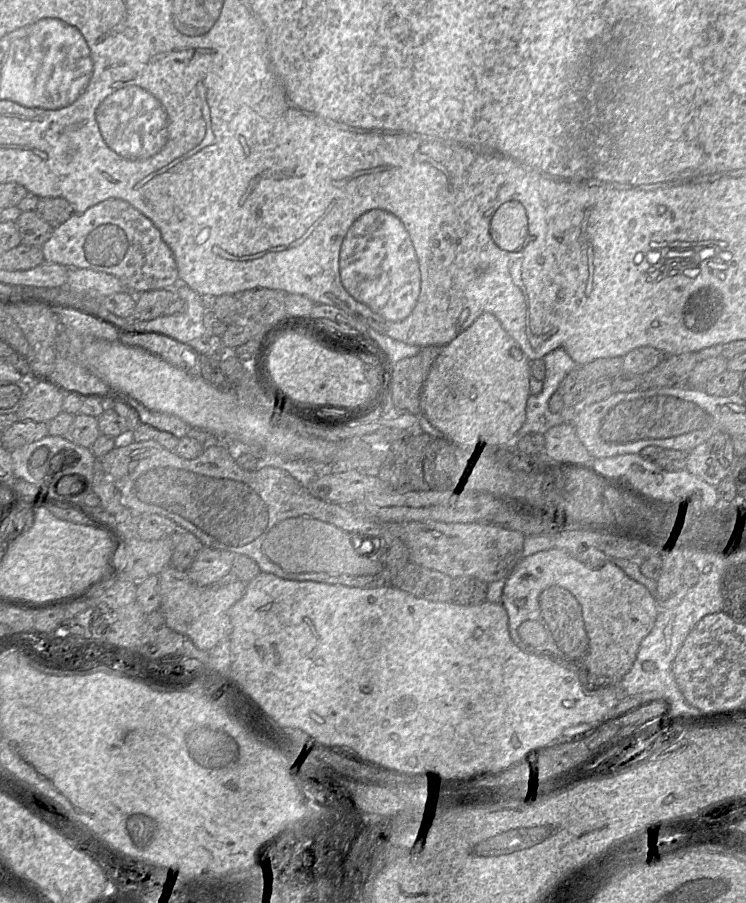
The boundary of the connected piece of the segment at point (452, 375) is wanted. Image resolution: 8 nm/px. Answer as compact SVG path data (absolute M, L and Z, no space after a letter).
M489 312L481 314L465 331L449 344L434 361L424 383L422 414L443 437L465 450L478 450L484 445L517 444L518 431L526 420L530 393L530 361L520 345Z

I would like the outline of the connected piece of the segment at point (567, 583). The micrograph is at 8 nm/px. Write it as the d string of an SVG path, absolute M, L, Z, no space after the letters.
M555 547L523 558L505 581L508 586L504 607L514 642L528 653L571 667L589 686L619 684L631 670L641 642L652 631L658 615L658 601L648 588L631 579L612 561L592 567Z

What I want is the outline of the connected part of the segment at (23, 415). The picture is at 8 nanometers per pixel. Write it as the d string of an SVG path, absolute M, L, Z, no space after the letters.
M46 383L32 384L16 415L19 421L49 423L62 412L64 394Z

